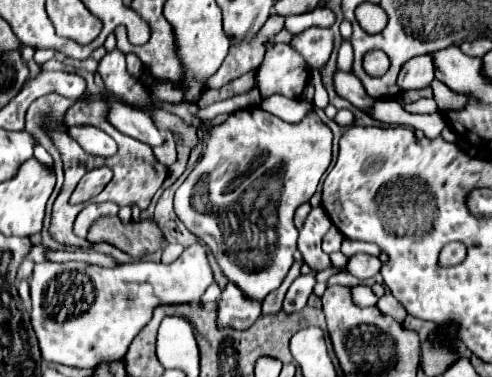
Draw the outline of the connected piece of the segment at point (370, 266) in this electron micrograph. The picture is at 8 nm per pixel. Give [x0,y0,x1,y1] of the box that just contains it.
[346,254,382,280]

